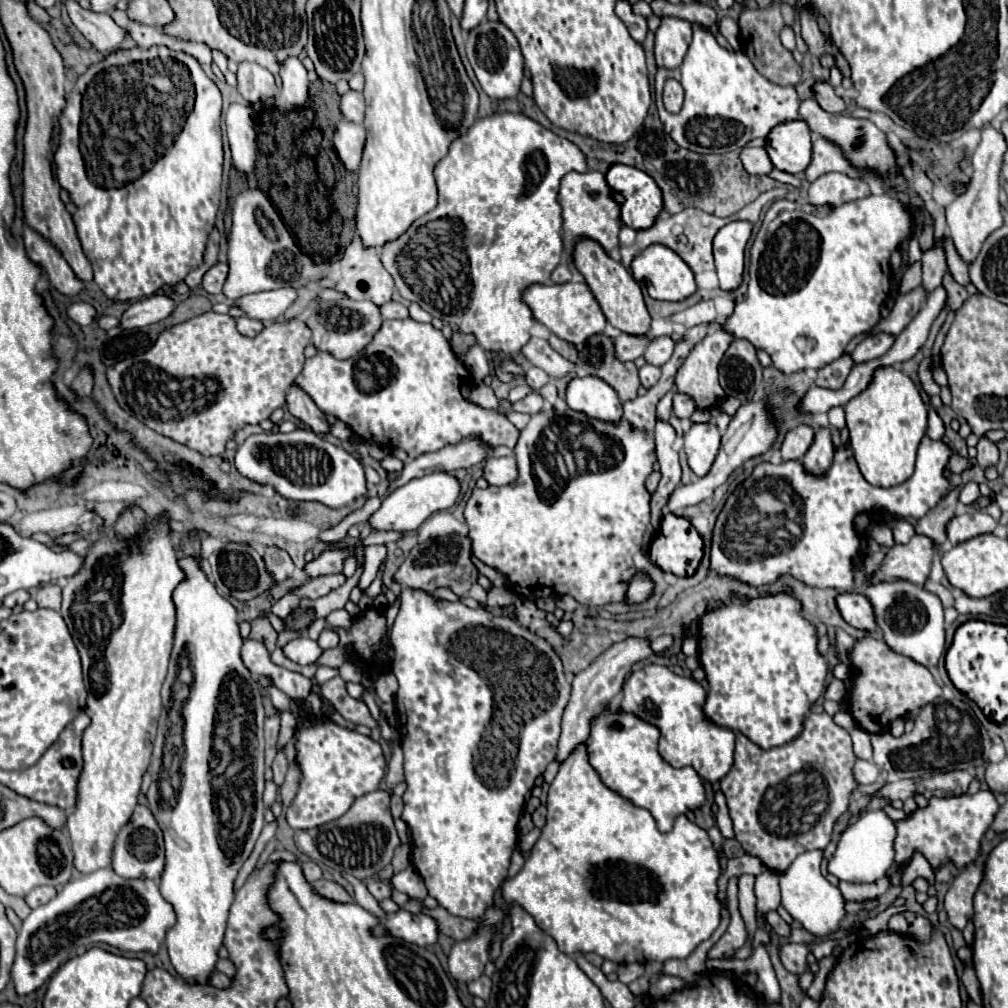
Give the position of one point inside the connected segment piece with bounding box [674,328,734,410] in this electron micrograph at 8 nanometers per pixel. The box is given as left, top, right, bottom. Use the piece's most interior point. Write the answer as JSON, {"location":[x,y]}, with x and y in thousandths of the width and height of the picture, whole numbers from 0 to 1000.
{"location":[692,374]}

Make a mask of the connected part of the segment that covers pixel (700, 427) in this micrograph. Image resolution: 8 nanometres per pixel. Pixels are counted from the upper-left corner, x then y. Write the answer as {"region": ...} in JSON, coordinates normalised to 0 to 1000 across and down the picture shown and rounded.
{"region":[[[687,421],[679,433],[679,448],[683,452],[683,462],[690,472],[700,472],[708,460],[708,454],[714,444],[712,425],[702,421]]]}

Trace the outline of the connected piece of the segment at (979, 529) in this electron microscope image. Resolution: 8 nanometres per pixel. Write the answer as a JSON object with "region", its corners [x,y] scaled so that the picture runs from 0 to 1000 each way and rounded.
{"region":[[[958,506],[954,510],[948,510],[940,522],[938,522],[938,530],[940,530],[940,536],[944,540],[950,540],[950,538],[956,538],[956,536],[962,536],[966,532],[972,532],[972,530],[980,530],[988,524],[988,516],[978,510],[976,506]]]}

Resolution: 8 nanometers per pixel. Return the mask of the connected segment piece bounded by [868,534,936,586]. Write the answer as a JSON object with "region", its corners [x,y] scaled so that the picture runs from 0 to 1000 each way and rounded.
{"region":[[[909,530],[901,540],[889,540],[879,546],[875,562],[863,571],[861,579],[865,581],[877,575],[901,575],[905,579],[917,581],[927,552],[929,544],[925,536]]]}

